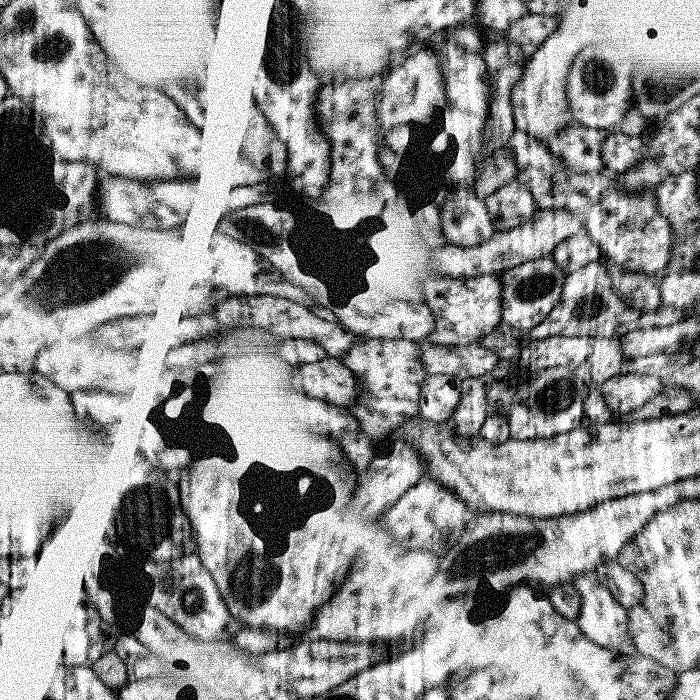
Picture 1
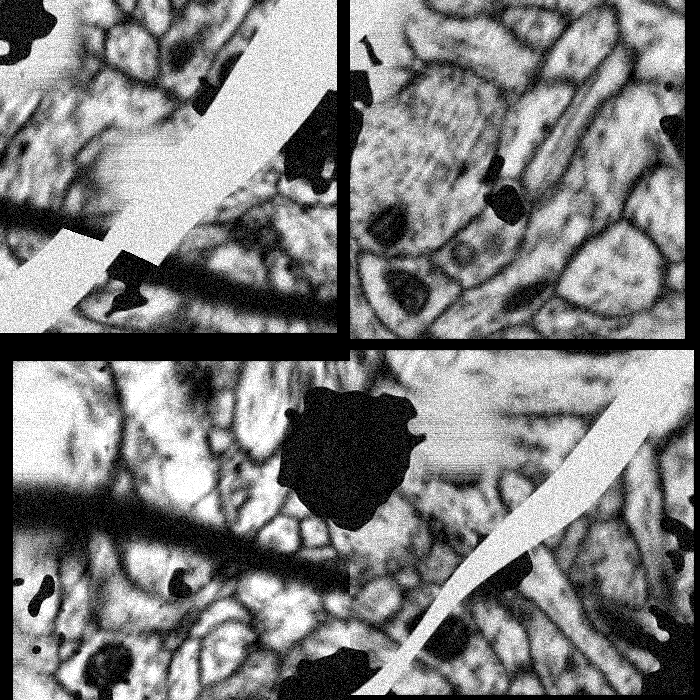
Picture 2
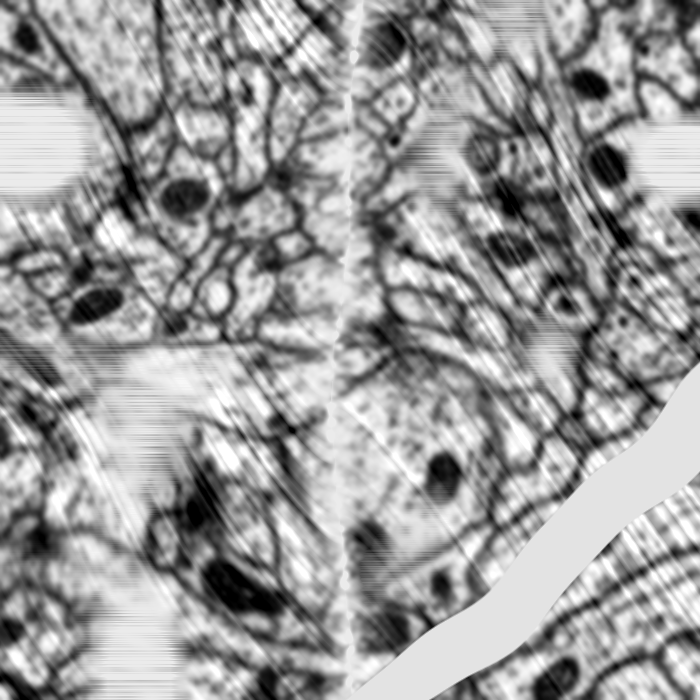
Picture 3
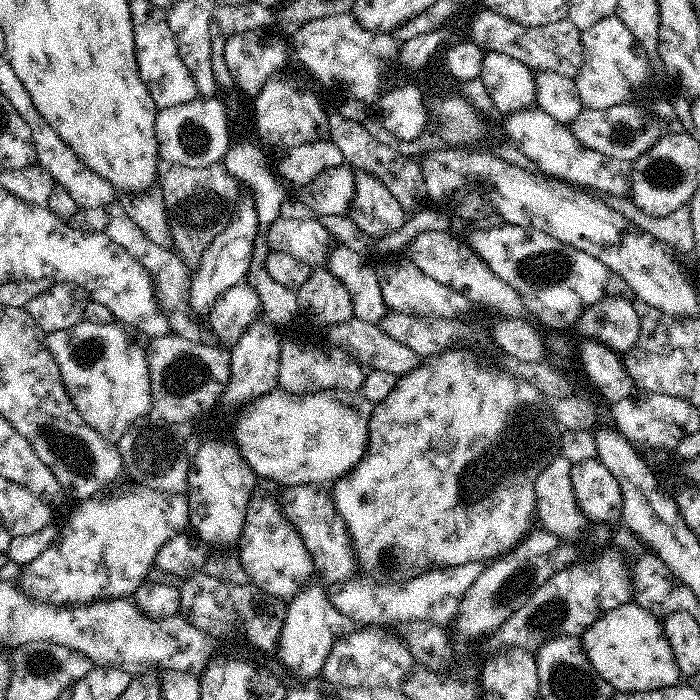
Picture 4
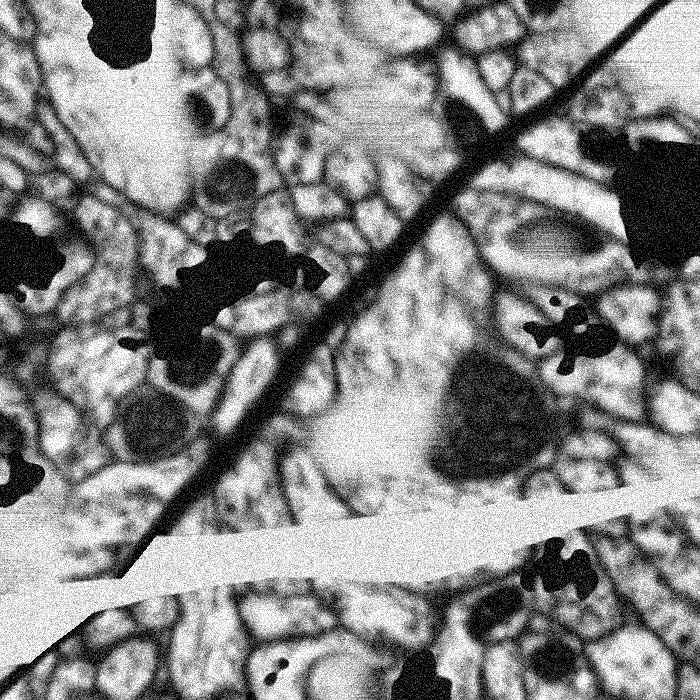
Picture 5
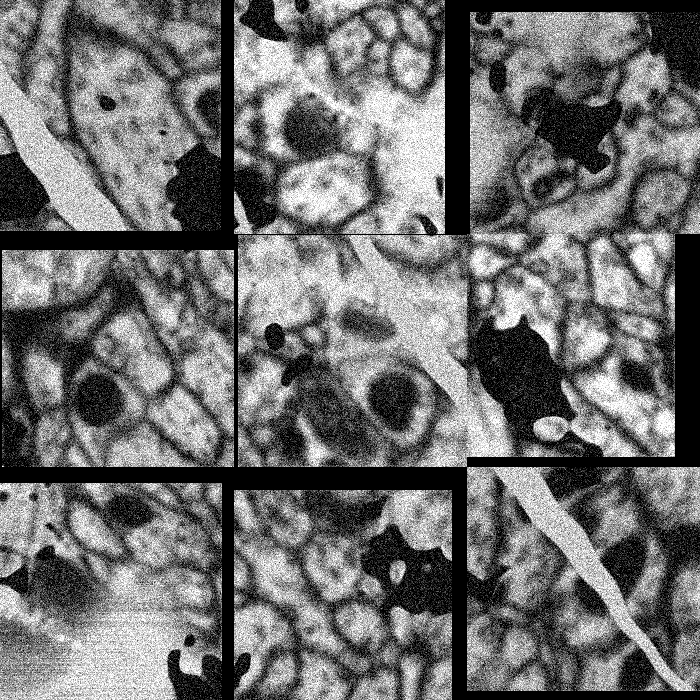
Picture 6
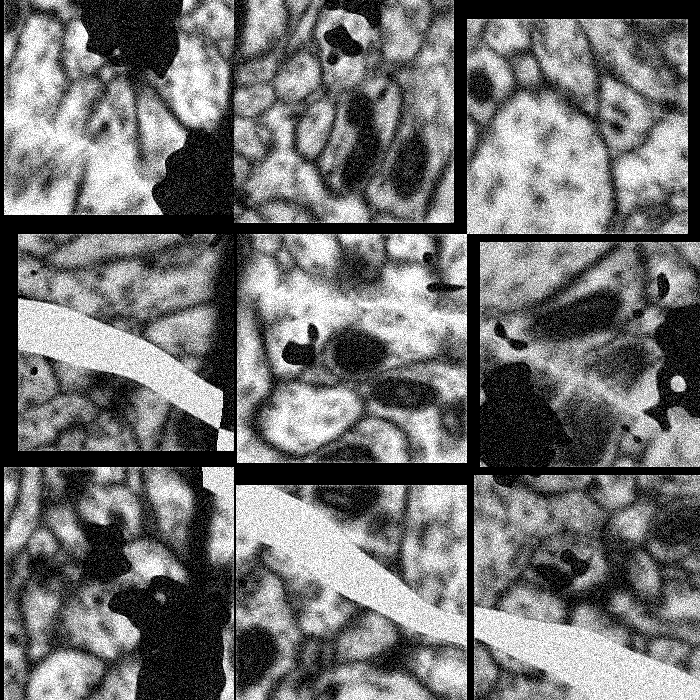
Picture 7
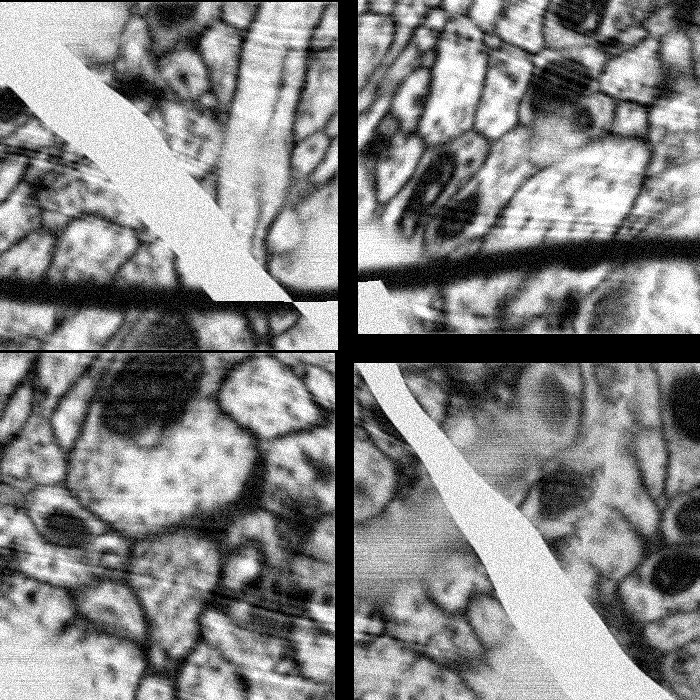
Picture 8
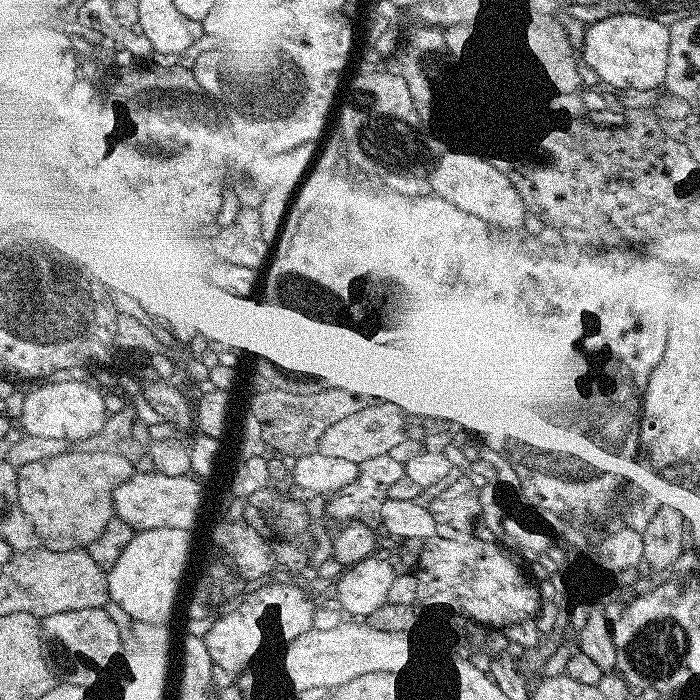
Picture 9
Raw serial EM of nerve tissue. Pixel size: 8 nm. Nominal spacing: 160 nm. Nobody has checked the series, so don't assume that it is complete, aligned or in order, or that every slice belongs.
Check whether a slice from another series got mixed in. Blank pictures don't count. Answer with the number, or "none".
9

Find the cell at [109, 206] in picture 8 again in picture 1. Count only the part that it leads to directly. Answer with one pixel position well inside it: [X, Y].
[401, 25]

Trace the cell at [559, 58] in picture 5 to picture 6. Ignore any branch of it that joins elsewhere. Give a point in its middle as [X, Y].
[563, 265]

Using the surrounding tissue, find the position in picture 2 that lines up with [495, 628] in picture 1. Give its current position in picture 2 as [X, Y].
[439, 521]

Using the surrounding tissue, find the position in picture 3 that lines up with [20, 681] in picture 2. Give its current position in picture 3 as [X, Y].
[33, 298]

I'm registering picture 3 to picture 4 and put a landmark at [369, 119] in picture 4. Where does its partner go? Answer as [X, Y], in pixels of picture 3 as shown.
[366, 105]

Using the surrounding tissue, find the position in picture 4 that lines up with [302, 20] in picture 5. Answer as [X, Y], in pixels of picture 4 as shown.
[298, 41]

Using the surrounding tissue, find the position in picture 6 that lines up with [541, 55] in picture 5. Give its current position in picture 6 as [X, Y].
[524, 250]

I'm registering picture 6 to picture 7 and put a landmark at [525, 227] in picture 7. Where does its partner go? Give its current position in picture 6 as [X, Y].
[162, 204]

